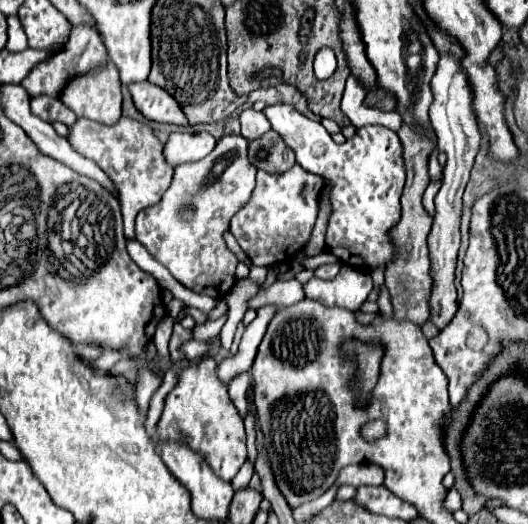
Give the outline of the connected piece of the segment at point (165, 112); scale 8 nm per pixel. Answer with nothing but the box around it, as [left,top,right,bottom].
[130,82,188,126]

